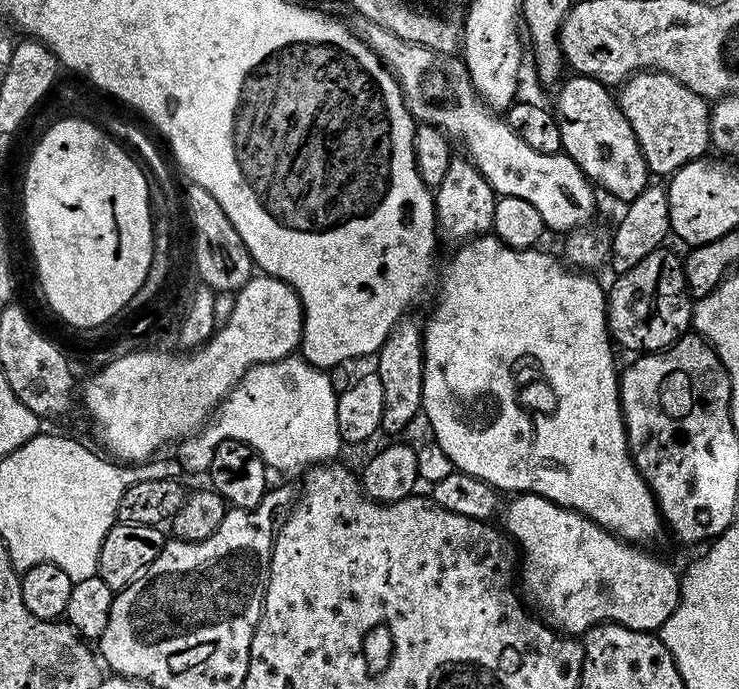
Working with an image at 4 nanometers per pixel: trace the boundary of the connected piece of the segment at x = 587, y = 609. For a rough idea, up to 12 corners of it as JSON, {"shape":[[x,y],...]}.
{"shape":[[527,494],[506,532],[522,600],[553,632],[656,634],[674,569]]}

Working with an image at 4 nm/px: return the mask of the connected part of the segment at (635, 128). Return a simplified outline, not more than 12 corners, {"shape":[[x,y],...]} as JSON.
{"shape":[[664,76],[628,88],[649,173],[709,155],[709,101]]}

